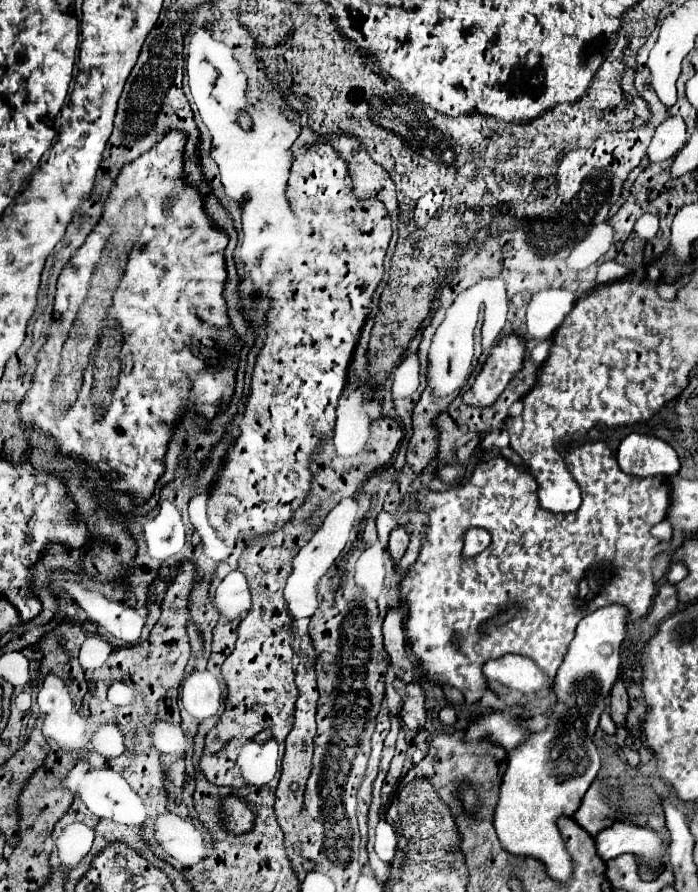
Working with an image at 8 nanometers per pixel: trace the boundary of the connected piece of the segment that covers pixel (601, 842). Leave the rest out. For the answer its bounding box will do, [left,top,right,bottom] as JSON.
[595,822,665,872]

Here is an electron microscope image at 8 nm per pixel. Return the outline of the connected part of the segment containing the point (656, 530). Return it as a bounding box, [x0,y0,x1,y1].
[651,520,673,542]

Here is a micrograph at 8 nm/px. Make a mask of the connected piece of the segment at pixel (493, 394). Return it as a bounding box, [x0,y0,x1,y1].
[463,334,525,408]

